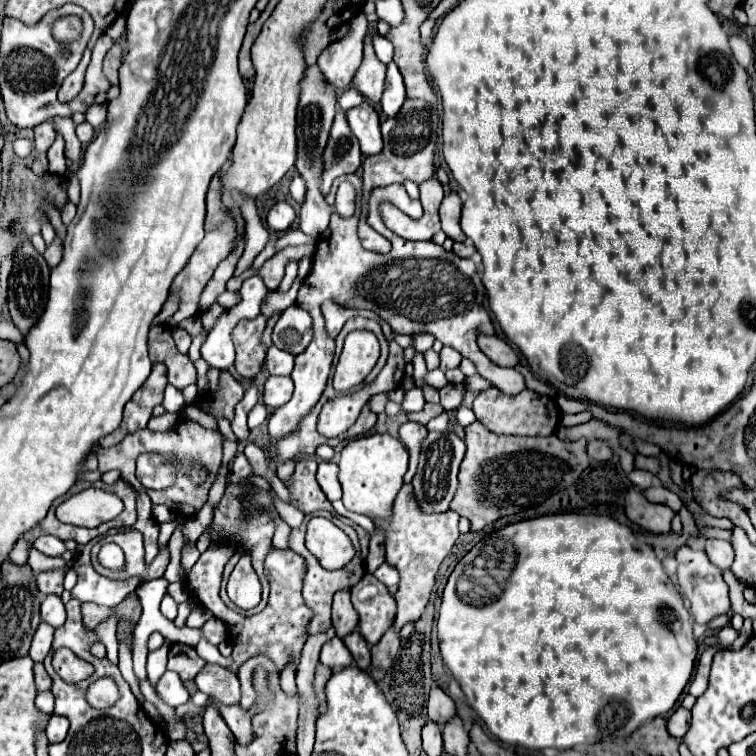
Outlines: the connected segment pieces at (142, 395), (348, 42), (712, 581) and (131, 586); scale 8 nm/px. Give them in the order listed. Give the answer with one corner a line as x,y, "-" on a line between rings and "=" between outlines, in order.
155,364
149,378
145,380
143,388
139,388
133,396
133,400
127,402
125,406
125,412
123,412
123,422
121,426
111,432
109,436
103,436
99,440
99,444
105,448
105,446
115,446
119,444
127,434
131,432
137,432
139,428
145,428
149,418
151,418
151,412
157,404
163,402
163,390
167,386
167,368
163,364
=
361,10
357,13
350,20
351,34
337,42
331,42
317,60
327,82
337,90
345,90
351,86
351,80
363,60
367,19
=
683,546
677,550
677,562
679,562
679,586
683,586
683,594
685,598
691,602
691,614
693,620
697,624
707,626
713,618
727,614
731,610
731,602
729,602
729,586
725,584
719,568
715,568
715,564
709,562
707,554
703,550
693,550
689,546
=
97,538
79,548
79,560
73,566
75,572
79,574
79,580
77,580
77,586
71,590
71,594
79,602
117,606
119,602
127,598
127,594
131,594
139,584
143,584
143,580
137,576
129,580
111,580
111,578
97,574
91,564
91,548
95,542

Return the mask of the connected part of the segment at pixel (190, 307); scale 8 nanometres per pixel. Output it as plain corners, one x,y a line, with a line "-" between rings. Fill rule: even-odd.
215,174
213,180
211,180
211,186
209,186
209,192
207,192
207,216
205,216
205,238
203,242
195,248
193,256
189,258
187,266
179,272
181,276
181,288
179,288
179,294
181,294
181,300
179,300
179,308
177,312
167,318
167,326
177,326
181,320
185,318
191,318
195,314
199,314
199,298
201,298
201,292
203,288
207,286
207,282
211,280
217,264
229,256
229,252
233,250
233,242
237,238
237,224
235,224
235,218
233,214
225,208
223,200
221,200
221,176

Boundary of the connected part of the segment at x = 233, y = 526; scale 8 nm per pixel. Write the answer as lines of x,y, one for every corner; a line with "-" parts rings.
239,454
231,464
231,482
227,484
223,500
215,508
211,526
213,526
213,540
229,540
229,544
235,542
235,544
243,546
251,554
253,568
255,568
259,580
263,584
263,600
261,600
261,604
248,611
240,609
240,613
245,616
252,616
261,612
265,608
267,596
269,596
269,580
265,576
264,561
265,556
271,550
271,538
273,538
273,532
275,532
275,524
273,524
271,516
265,510
271,508
271,506
273,506
271,484
265,478
253,476
247,458
243,454

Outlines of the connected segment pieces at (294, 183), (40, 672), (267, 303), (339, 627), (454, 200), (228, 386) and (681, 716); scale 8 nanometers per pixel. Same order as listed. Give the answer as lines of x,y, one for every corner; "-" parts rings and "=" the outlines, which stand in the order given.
295,176
293,180
291,180
291,186
289,186
289,190
291,190
291,196
293,196
293,200
295,202
303,202
305,200
305,182
303,182
303,178
301,176
=
41,662
33,666
33,672
35,672
35,686
37,686
37,692
49,690
49,688
51,688
51,678
49,678
49,674
45,672
45,668
43,668
=
297,276
297,280
293,282
293,286
291,286
289,292
283,292
283,294
277,292
277,294
267,296
267,300
263,300
261,314
269,320
275,312
281,312
283,308
289,308
291,304
295,304
295,298
297,298
297,292
299,292
299,288
301,288
301,282
303,282
303,280
299,280
299,276
=
341,590
335,594
333,600
333,628
339,638
351,634
357,628
359,616
349,600
349,590
=
451,192
443,198
443,204
441,204
441,228
443,232
455,240
455,242
465,242
465,234
459,226
459,218
461,218
461,198
457,192
=
221,372
219,376
219,390
217,392
211,392
211,400
209,404
201,404
199,410
203,408
211,408
209,414
213,414
215,418
227,418
227,420
233,420
233,414
235,414
235,406
243,400
243,386
231,376
231,372
=
679,706
679,708
673,712
673,716
669,718
667,730
669,730
669,734
675,736
675,738
683,738
683,736
687,734
687,730
689,730
689,722
691,722
691,712

